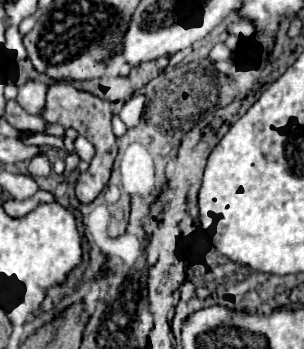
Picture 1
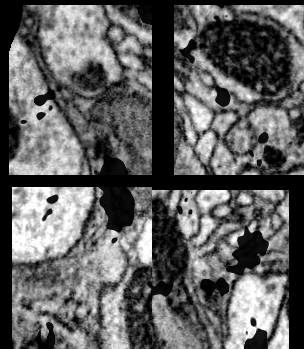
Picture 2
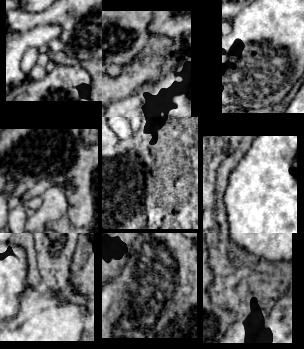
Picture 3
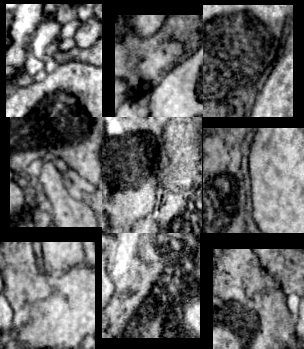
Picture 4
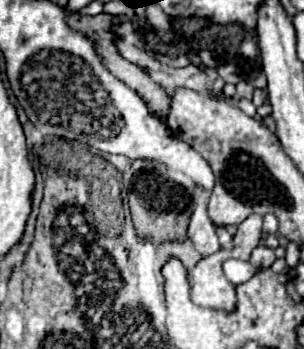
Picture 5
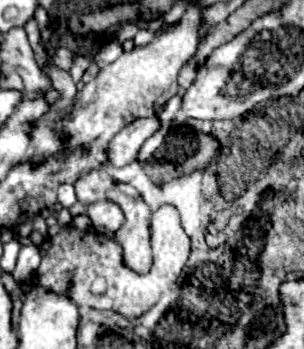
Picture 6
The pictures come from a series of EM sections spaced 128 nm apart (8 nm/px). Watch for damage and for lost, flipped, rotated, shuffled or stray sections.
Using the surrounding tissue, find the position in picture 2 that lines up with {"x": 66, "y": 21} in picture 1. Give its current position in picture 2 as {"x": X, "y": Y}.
{"x": 273, "y": 49}

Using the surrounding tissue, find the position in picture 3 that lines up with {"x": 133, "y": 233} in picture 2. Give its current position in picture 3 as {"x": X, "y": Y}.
{"x": 169, "y": 219}

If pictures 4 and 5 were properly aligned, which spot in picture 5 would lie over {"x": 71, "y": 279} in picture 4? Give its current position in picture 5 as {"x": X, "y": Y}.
{"x": 210, "y": 323}

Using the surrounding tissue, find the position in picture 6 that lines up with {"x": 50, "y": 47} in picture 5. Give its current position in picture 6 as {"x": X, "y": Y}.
{"x": 282, "y": 14}

